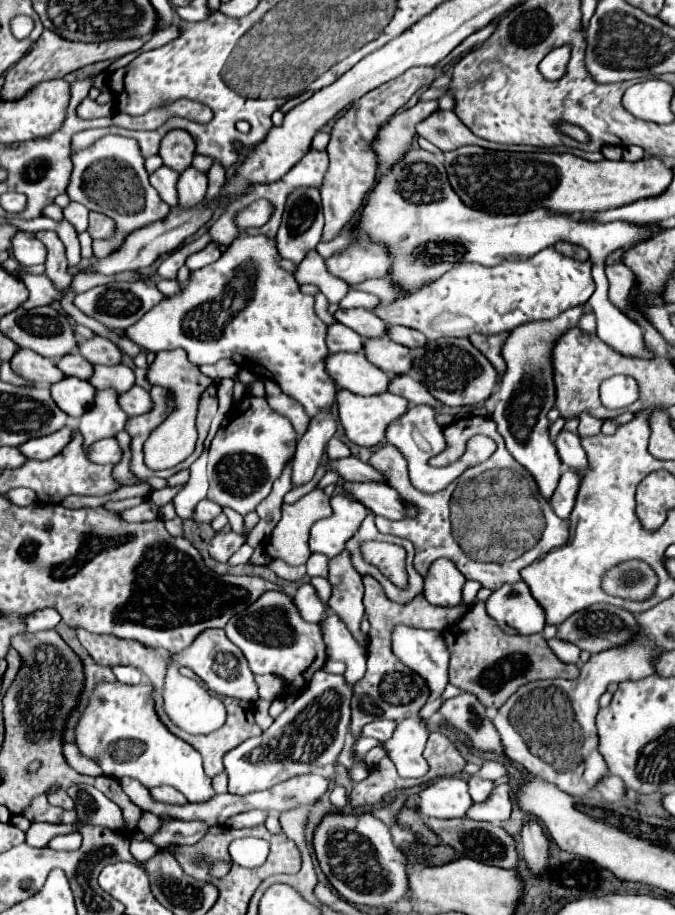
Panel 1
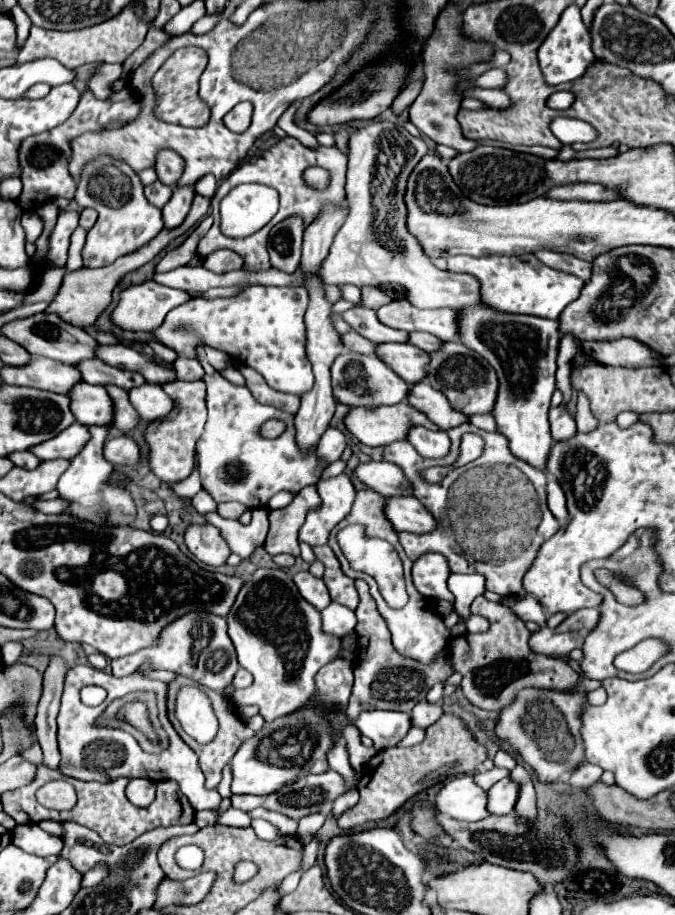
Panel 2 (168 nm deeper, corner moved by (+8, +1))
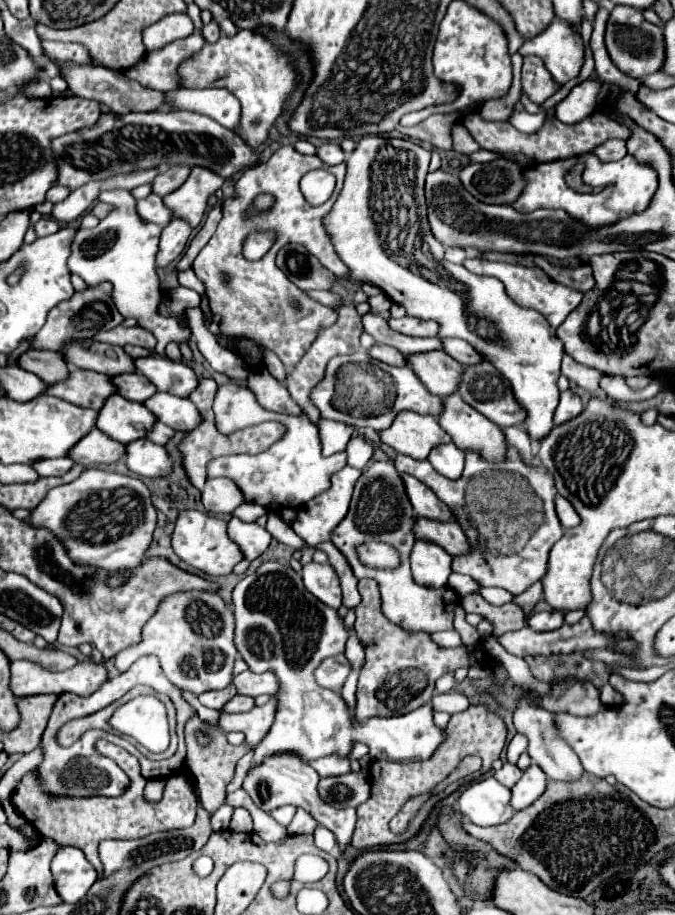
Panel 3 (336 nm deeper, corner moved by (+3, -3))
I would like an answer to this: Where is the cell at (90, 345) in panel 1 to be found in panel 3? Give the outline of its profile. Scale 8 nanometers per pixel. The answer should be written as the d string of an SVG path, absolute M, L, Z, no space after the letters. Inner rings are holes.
M138 357L134 359L134 365L158 391L188 397L184 393L190 393L198 385L198 379L188 365L170 361L168 357Z

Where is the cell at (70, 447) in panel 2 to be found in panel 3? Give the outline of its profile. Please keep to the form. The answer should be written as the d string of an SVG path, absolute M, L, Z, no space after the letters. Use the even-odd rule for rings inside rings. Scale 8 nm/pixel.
M92 429L92 433L86 433L68 453L68 457L82 467L94 467L102 463L114 463L124 457L124 445L116 443L108 435L104 435L98 429Z

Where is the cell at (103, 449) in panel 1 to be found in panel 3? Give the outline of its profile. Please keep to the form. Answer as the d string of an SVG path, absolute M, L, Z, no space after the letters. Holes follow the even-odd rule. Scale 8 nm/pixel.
M136 439L126 445L126 465L132 473L142 477L166 477L172 461L164 447L148 439Z

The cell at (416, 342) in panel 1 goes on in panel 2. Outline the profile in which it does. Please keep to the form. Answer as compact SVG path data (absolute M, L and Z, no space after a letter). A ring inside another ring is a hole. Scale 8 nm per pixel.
M411 333L409 335L409 343L411 345L415 345L415 347L419 347L419 349L423 349L423 351L427 351L427 353L433 353L435 349L439 349L439 345L443 343L443 341L439 341L435 335L431 335L431 333Z

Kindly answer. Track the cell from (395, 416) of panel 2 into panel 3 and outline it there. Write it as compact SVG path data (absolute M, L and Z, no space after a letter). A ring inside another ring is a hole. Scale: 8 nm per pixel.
M400 411L394 423L380 431L380 441L402 455L426 459L430 449L438 443L448 443L448 433L438 425L436 417L414 411Z

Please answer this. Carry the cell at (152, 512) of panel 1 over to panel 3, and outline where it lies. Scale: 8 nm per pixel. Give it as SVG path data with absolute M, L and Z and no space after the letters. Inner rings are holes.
M232 517L228 521L228 537L240 547L240 551L244 553L244 557L248 561L252 561L260 553L264 553L272 539L264 527L260 527L256 523L244 523L236 517Z

